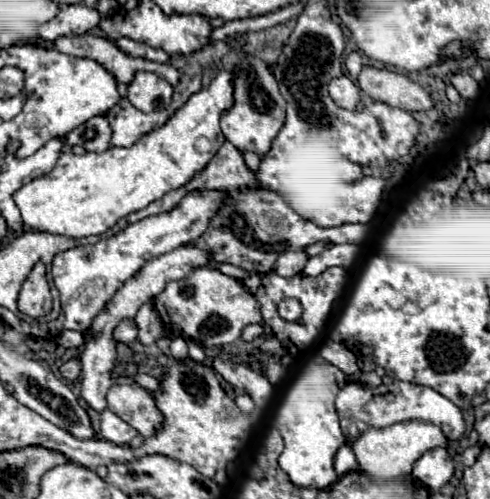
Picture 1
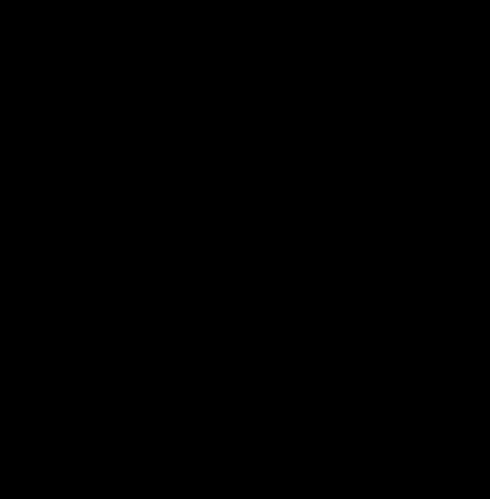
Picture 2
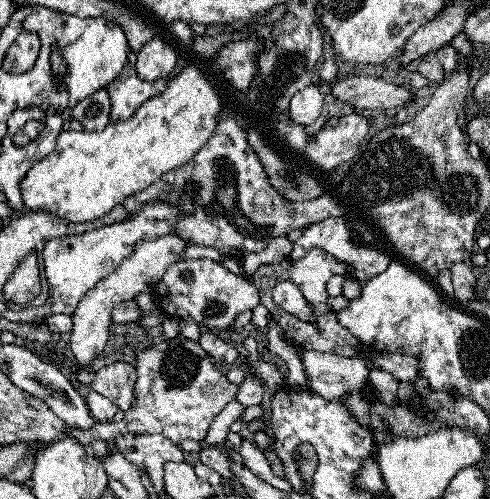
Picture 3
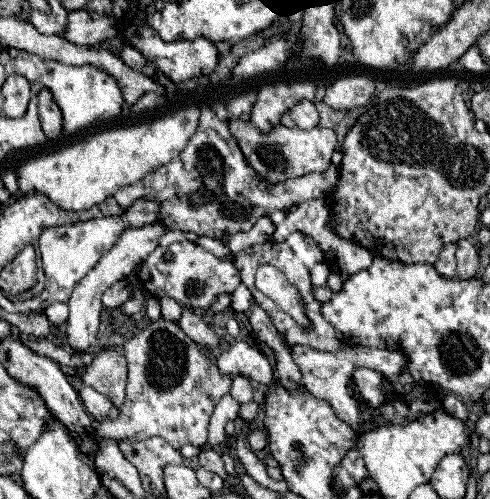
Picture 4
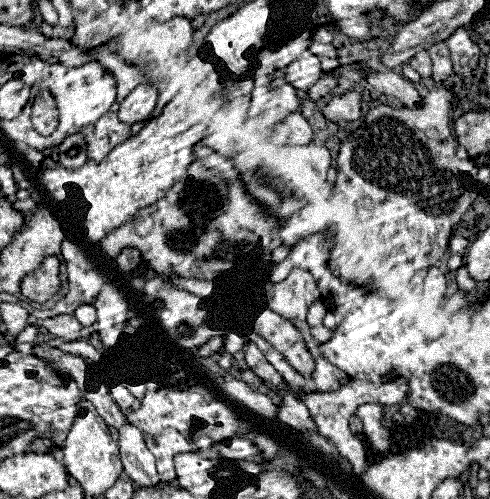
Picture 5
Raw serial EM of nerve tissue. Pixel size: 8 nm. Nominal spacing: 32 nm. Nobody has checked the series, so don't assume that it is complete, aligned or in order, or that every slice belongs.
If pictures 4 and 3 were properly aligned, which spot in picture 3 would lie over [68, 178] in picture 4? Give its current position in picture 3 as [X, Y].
[77, 190]

